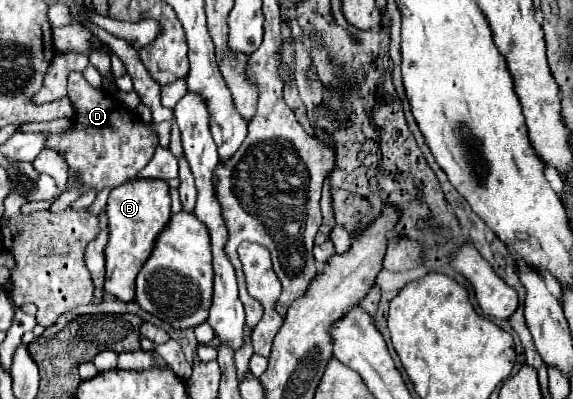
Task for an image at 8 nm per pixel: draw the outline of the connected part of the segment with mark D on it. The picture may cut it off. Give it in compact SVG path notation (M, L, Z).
M77 72L69 74L67 92L73 104L71 126L59 134L47 130L41 132L47 138L45 148L57 150L69 166L67 190L77 186L81 194L89 190L99 194L103 188L115 188L129 178L135 178L159 146L159 136L153 132L151 122L143 122L133 110L119 104L113 96L91 88L89 82Z

